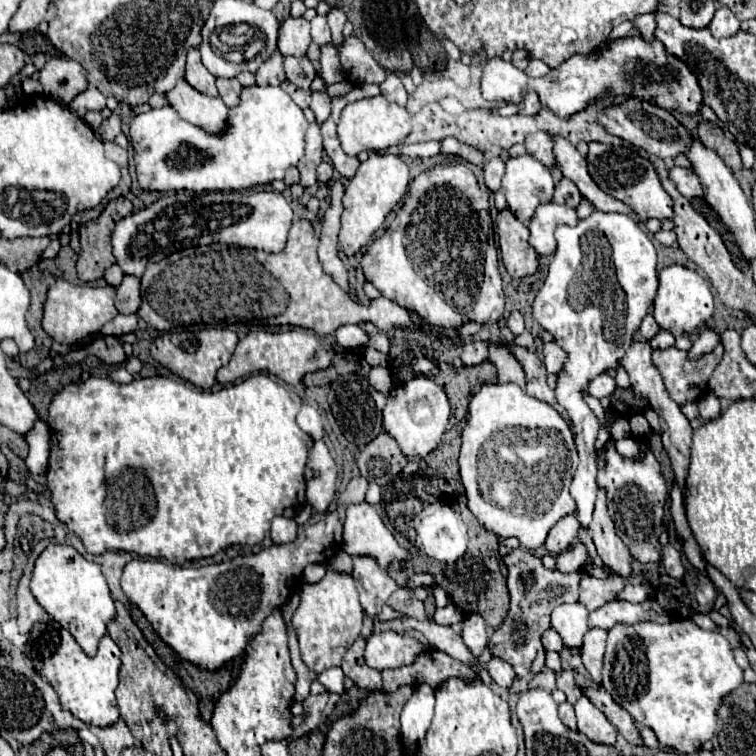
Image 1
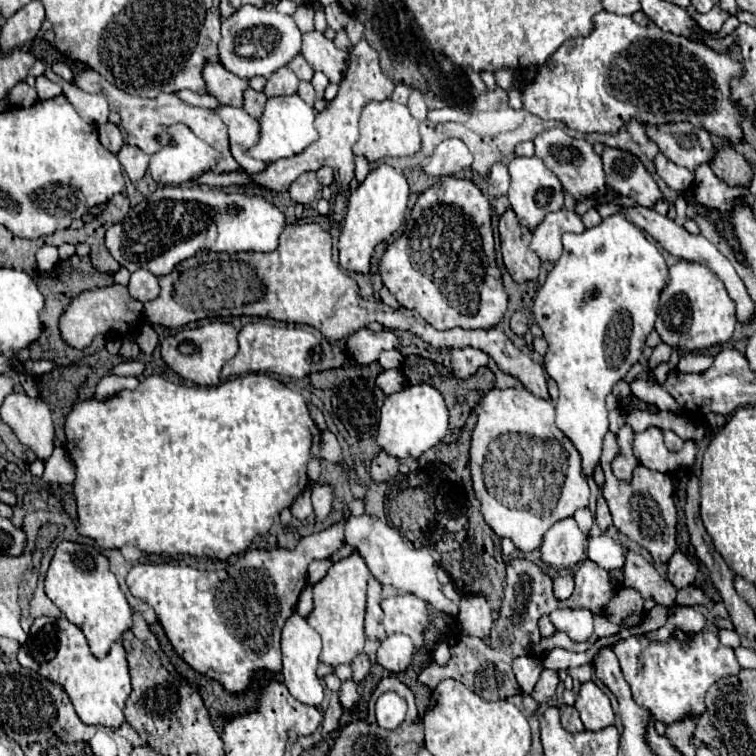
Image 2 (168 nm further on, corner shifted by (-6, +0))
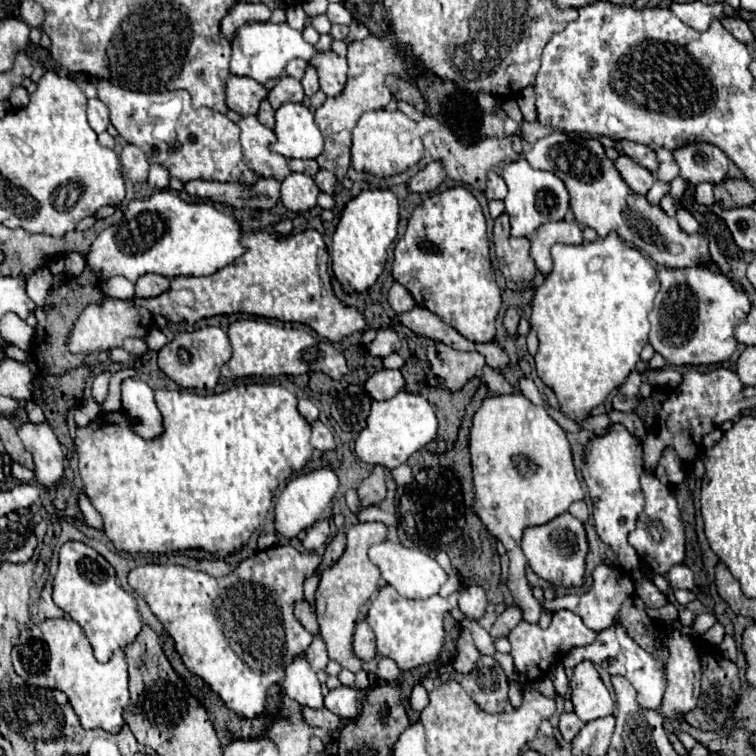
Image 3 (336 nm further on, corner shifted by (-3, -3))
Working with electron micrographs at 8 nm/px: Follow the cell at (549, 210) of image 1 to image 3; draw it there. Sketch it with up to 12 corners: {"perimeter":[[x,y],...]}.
{"perimeter":[[550,221],[536,229],[530,257],[538,271],[552,271],[554,243],[580,245],[576,221]]}

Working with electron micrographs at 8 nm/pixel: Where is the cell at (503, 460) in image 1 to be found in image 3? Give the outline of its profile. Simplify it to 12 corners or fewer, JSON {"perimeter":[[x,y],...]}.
{"perimeter":[[522,393],[470,429],[474,511],[538,623],[526,527],[584,499],[566,433]]}

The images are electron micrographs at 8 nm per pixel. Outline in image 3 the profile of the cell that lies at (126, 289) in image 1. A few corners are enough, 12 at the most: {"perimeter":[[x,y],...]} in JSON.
{"perimeter":[[142,275],[134,283],[138,299],[150,299],[170,287],[168,277]]}

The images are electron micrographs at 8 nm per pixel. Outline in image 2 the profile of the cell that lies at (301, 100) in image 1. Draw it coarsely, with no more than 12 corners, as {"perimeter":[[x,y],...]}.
{"perimeter":[[300,81],[297,94],[314,105],[316,93],[310,82]]}

